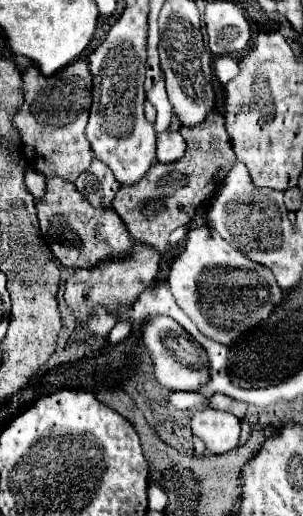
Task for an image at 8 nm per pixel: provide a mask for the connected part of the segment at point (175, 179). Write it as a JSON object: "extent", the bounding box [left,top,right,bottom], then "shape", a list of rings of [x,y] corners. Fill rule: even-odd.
{"extent":[112,111,236,251],"shape":[[[210,111],[210,117],[196,127],[180,127],[180,133],[186,139],[186,155],[168,165],[152,165],[150,171],[134,185],[124,185],[116,193],[112,207],[126,223],[130,235],[138,241],[152,245],[158,251],[164,251],[168,237],[174,229],[186,227],[198,205],[210,195],[212,183],[222,183],[222,179],[232,169],[236,157],[230,145],[230,137],[224,129],[224,117],[218,111]]]}

